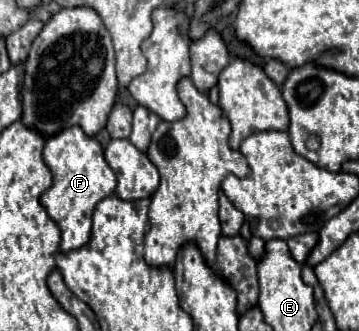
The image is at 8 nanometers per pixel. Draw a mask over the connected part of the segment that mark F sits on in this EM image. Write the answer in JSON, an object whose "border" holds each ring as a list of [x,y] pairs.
{"border":[[[71,126],[61,130],[59,134],[47,138],[43,160],[53,174],[53,186],[41,196],[41,204],[47,208],[47,214],[61,228],[61,250],[67,252],[71,248],[81,248],[89,240],[91,232],[91,216],[103,198],[111,196],[117,186],[115,172],[105,162],[103,146],[87,136],[79,126]]]}

